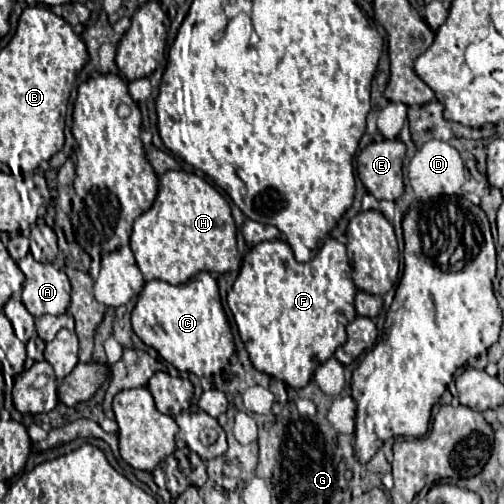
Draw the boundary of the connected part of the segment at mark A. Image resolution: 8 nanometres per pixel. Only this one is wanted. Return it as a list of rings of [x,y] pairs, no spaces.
[[[30,254],[18,262],[26,274],[22,302],[26,310],[40,318],[44,314],[64,314],[70,304],[70,280],[52,264],[40,264]]]

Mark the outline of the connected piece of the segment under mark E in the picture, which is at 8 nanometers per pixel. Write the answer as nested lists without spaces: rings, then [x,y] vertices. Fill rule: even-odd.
[[[398,138],[368,144],[356,158],[358,176],[378,200],[398,200],[404,192],[402,160],[406,144]]]

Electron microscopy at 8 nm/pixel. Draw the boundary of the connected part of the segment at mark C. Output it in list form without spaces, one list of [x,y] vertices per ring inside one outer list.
[[[198,272],[196,278],[178,286],[162,280],[146,282],[132,310],[132,328],[168,364],[182,372],[192,372],[198,378],[224,372],[234,354],[234,338],[220,302],[218,284],[208,272]]]

